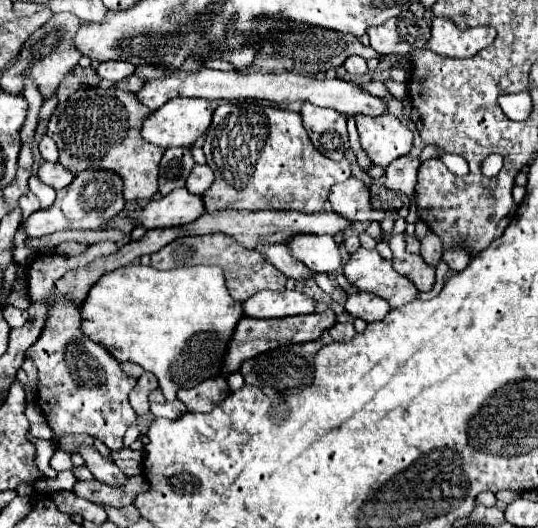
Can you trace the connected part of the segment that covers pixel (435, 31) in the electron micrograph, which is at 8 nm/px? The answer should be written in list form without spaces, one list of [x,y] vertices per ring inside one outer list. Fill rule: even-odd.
[[[435,17],[431,23],[431,39],[427,49],[443,57],[471,57],[495,39],[493,27],[459,29],[447,17]]]

